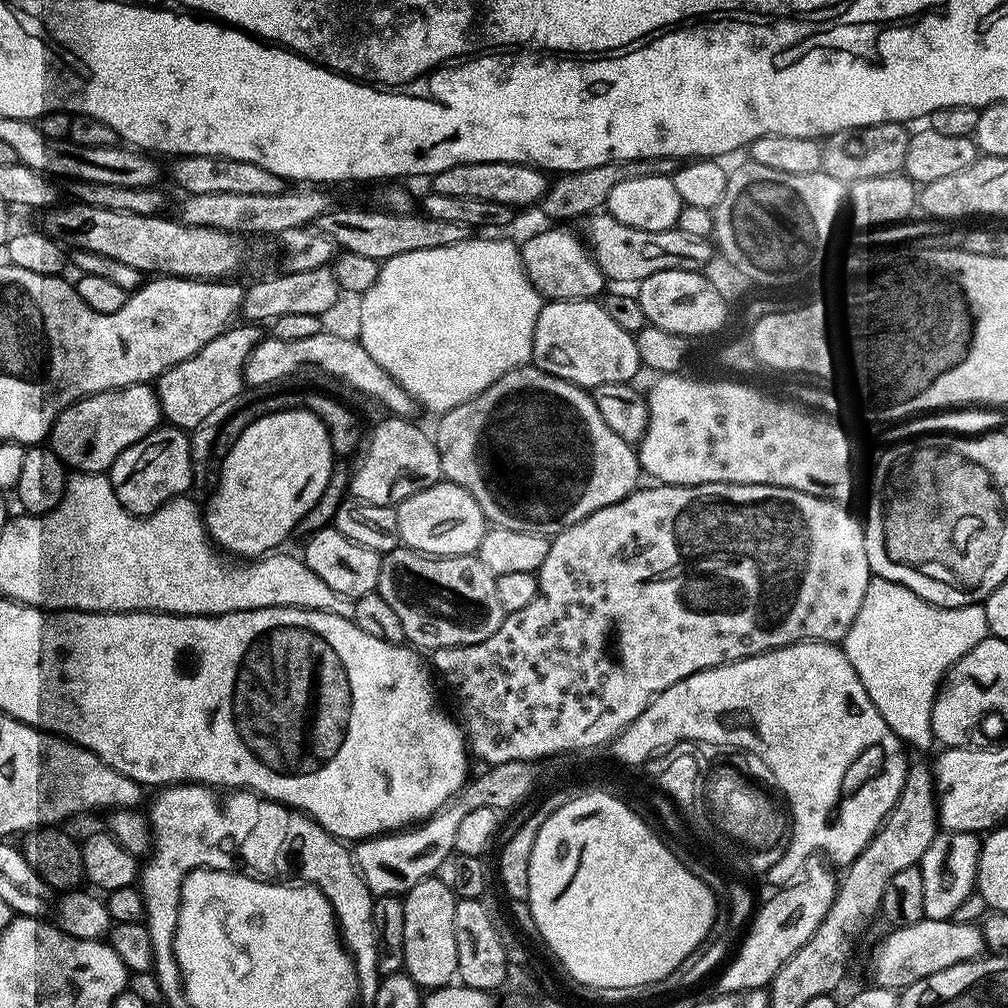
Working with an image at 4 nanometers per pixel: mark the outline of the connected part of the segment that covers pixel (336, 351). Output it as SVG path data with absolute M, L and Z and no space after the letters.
M322 330L318 334L310 334L310 338L298 338L295 342L282 342L282 338L274 338L269 335L267 338L261 338L258 346L254 346L254 350L250 350L250 358L246 358L244 363L244 382L249 389L264 388L267 384L272 384L275 380L284 380L287 376L292 376L295 372L300 372L309 364L309 369L317 372L325 372L332 374L335 378L340 378L348 383L349 389L361 392L364 396L373 396L378 403L384 408L389 408L391 415L396 418L412 418L418 411L418 403L410 393L402 388L393 377L390 376L382 368L378 366L374 359L370 358L366 350L360 345L359 339L347 340L342 338L335 331L328 332Z

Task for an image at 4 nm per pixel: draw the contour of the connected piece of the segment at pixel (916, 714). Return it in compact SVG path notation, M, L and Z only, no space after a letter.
M873 578L866 586L866 598L862 598L862 606L858 606L858 618L854 618L850 630L845 634L842 647L862 686L866 686L870 702L874 702L878 714L882 714L886 726L890 726L890 730L894 730L897 738L903 740L909 749L928 748L934 744L934 698L944 682L944 677L967 652L974 650L978 642L989 639L989 636L983 603L940 608L937 604L928 604L918 598L918 594L898 582Z

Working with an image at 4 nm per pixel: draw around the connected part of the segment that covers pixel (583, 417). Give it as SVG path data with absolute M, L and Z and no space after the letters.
M523 366L512 369L503 374L488 389L482 390L476 397L470 398L465 404L443 413L439 417L440 425L434 431L436 449L440 455L440 470L443 479L449 480L452 484L462 486L482 506L482 514L489 525L497 528L509 528L510 530L526 530L530 534L542 534L546 537L554 537L562 530L574 526L574 522L582 522L594 510L602 510L602 506L610 506L630 493L635 492L642 480L640 461L636 459L636 448L628 444L610 426L606 426L602 414L598 414L598 406L594 406L591 395L585 389L579 388L577 384L566 382L557 376L551 376L535 366Z

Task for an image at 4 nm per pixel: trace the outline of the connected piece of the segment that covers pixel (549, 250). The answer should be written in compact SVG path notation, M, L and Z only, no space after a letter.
M548 226L545 232L536 232L525 244L519 245L521 261L529 281L549 300L596 300L605 291L606 278L598 262L588 251L588 245L568 226Z

